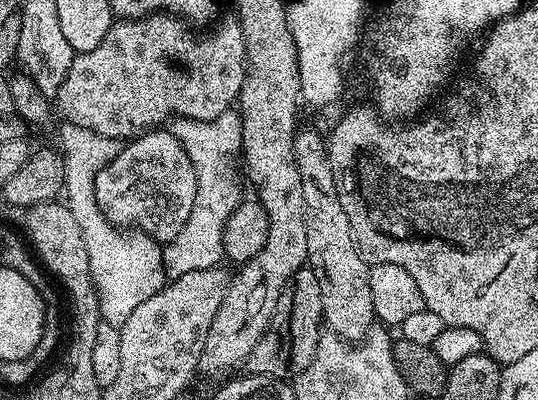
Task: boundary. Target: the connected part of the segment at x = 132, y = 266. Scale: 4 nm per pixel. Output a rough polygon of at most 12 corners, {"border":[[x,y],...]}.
{"border":[[80,218],[101,321],[121,326],[166,285],[163,247]]}

